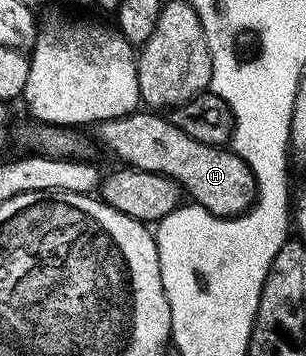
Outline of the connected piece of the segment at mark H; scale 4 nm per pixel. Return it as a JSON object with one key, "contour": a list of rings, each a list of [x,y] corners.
{"contour":[[[138,109],[120,119],[105,120],[97,127],[99,139],[120,159],[120,164],[166,175],[209,213],[228,217],[243,215],[256,197],[254,175],[246,161],[226,146],[205,145],[189,137],[170,118],[162,119],[159,115],[162,114]]]}

